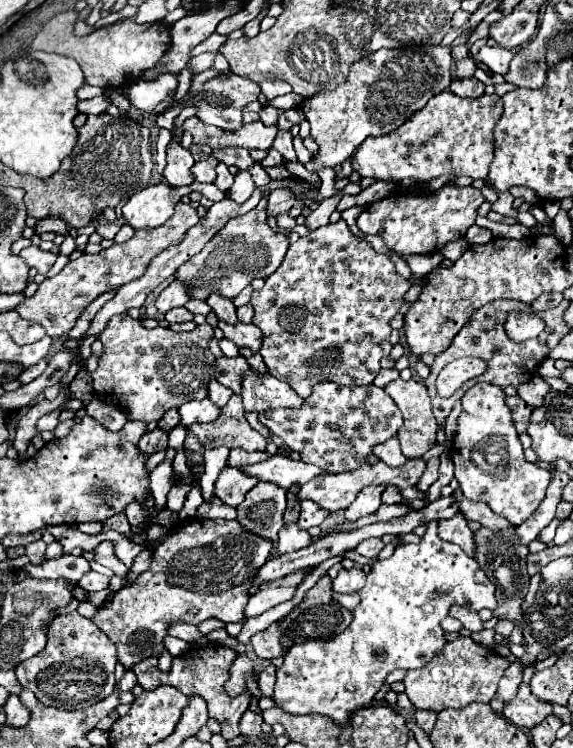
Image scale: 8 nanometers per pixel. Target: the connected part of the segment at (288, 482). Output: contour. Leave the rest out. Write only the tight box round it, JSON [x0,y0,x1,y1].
[242,456,324,488]

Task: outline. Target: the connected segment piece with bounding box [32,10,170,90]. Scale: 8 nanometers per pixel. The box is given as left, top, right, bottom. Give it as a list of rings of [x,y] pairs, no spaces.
[[[76,10],[60,12],[44,24],[44,28],[36,34],[32,42],[34,50],[54,52],[54,54],[64,54],[68,58],[74,58],[80,64],[88,86],[98,86],[106,90],[106,88],[120,88],[124,84],[134,84],[142,76],[142,72],[146,72],[146,68],[152,68],[170,46],[168,24],[154,22],[154,24],[140,26],[134,22],[134,16],[110,26],[98,28],[88,36],[76,36],[74,24],[78,20],[86,20],[88,16],[90,12],[76,12]]]

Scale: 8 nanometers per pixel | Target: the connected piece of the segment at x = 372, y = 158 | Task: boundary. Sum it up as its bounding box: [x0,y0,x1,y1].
[354,90,502,182]

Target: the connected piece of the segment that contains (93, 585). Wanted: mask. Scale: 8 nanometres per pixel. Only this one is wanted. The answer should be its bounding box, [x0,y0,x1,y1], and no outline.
[78,572,108,592]

